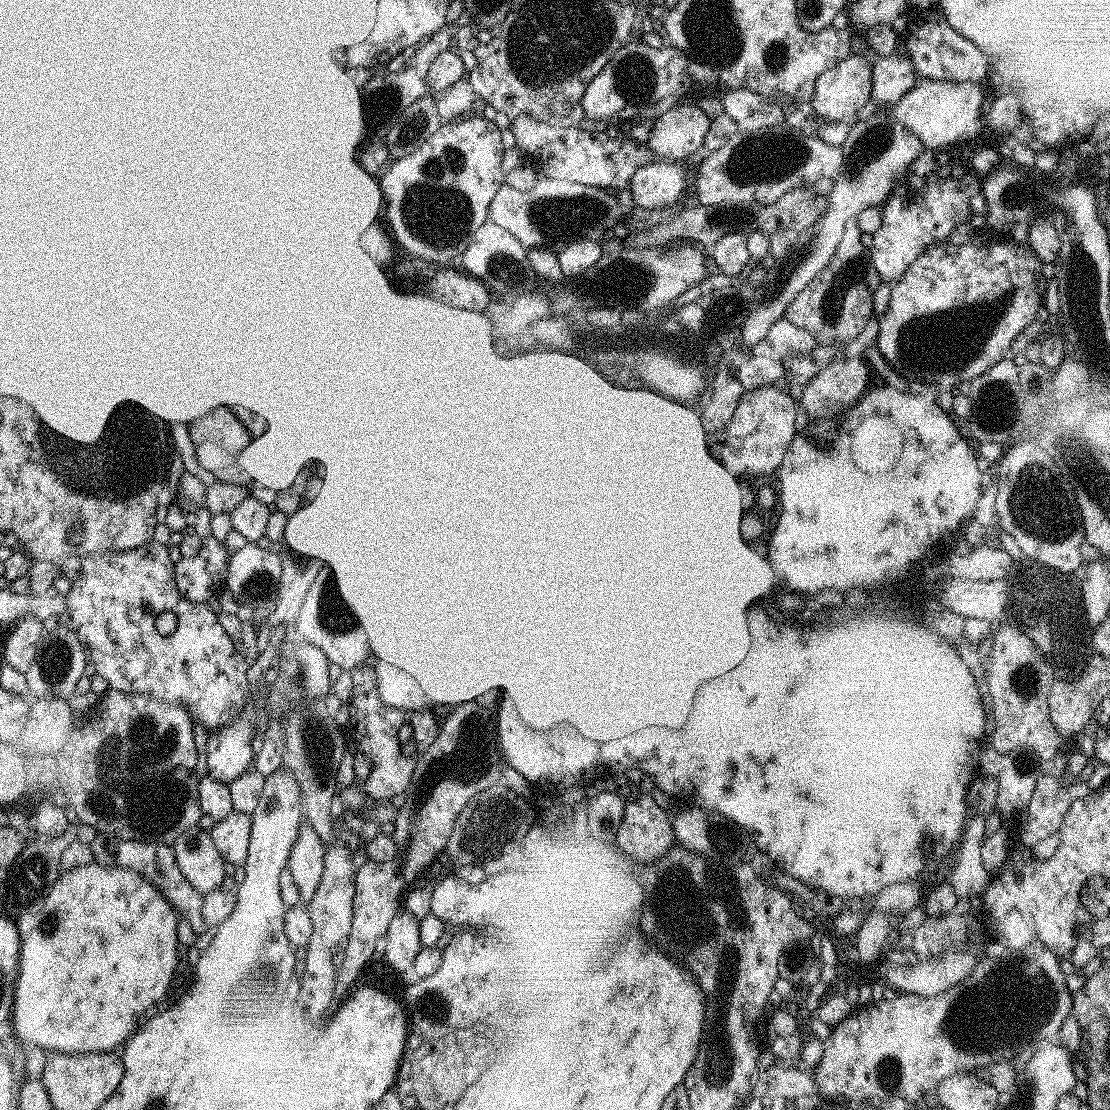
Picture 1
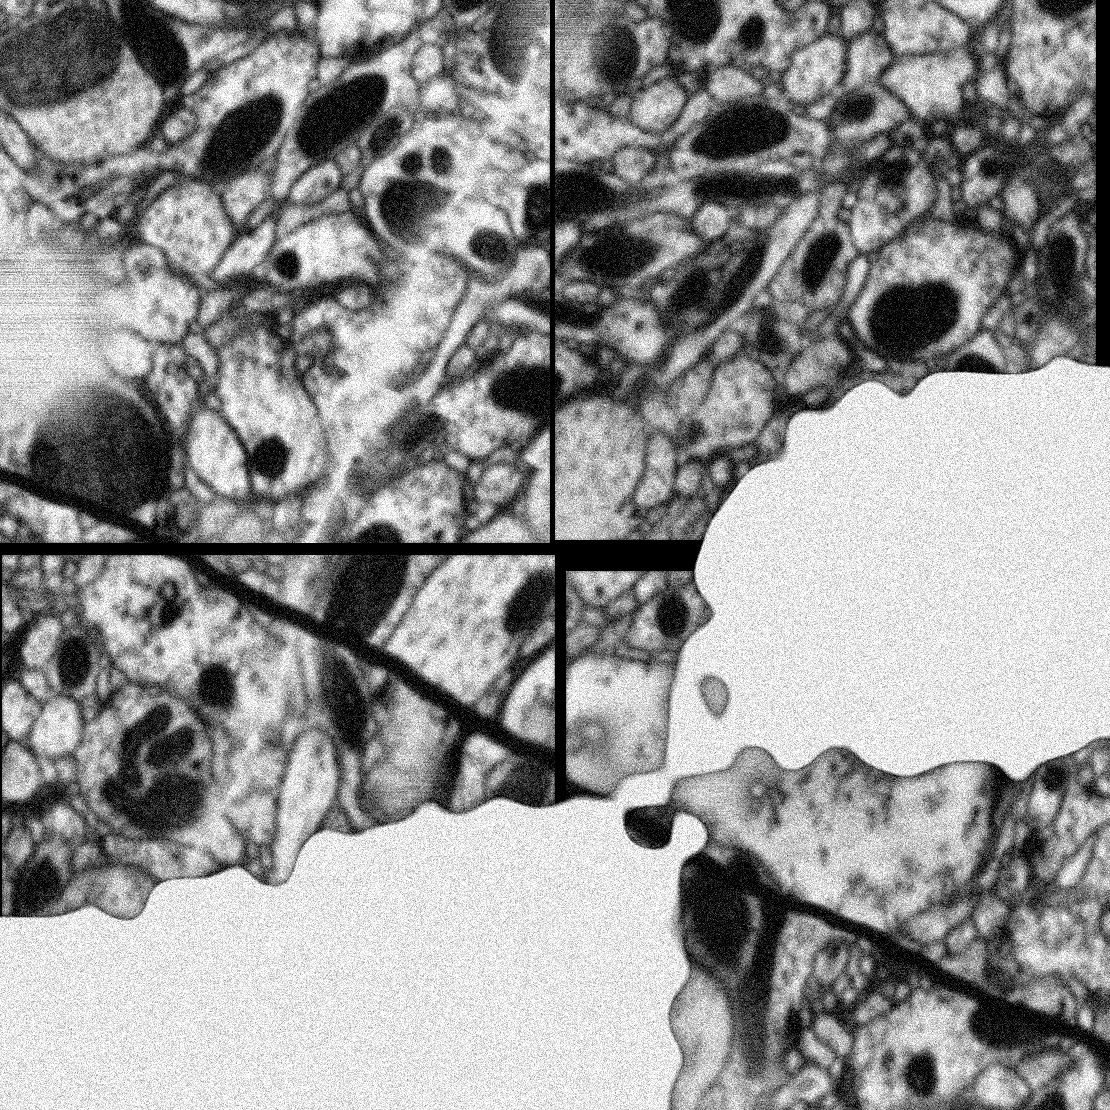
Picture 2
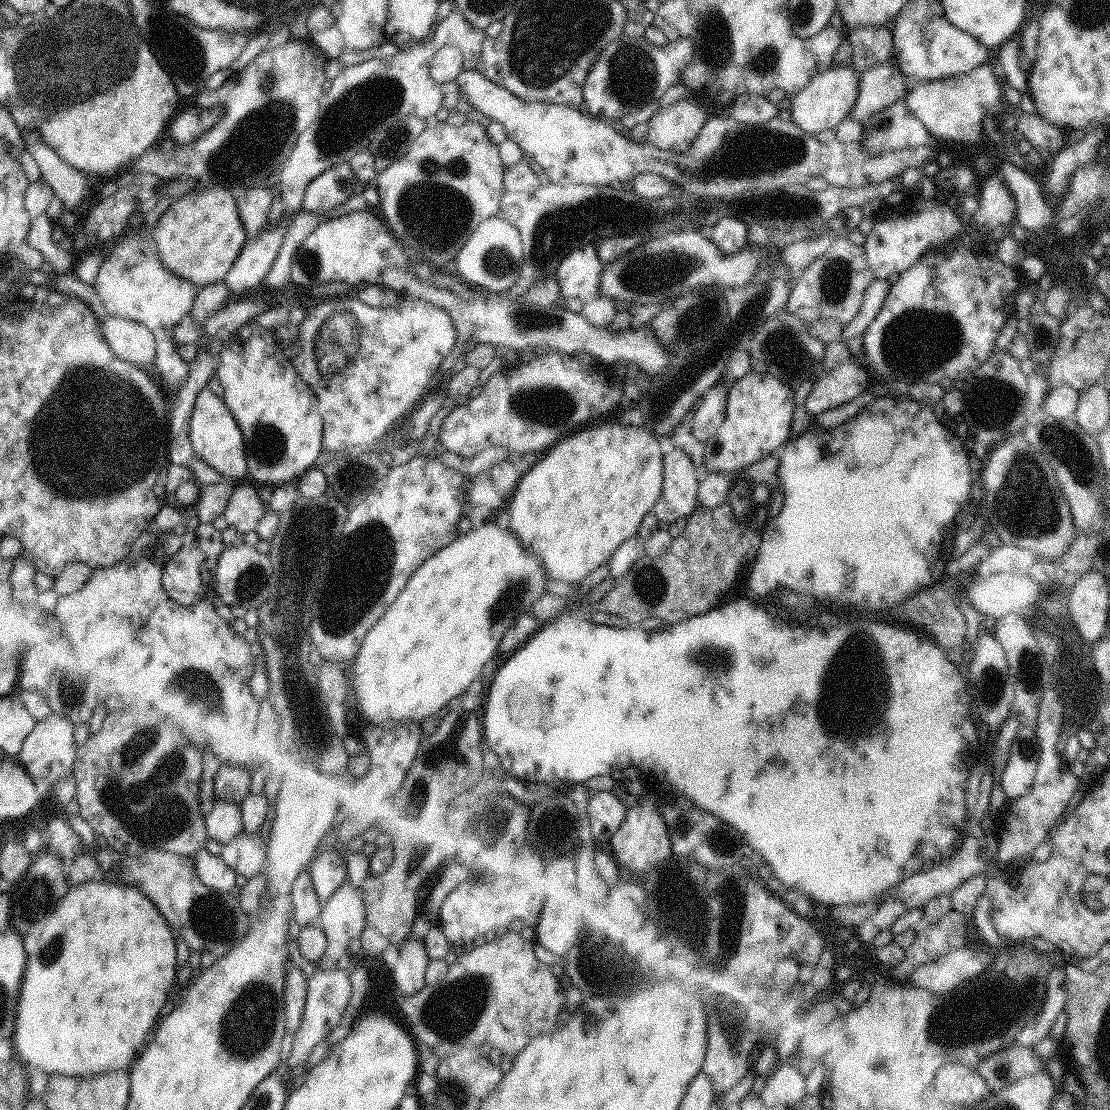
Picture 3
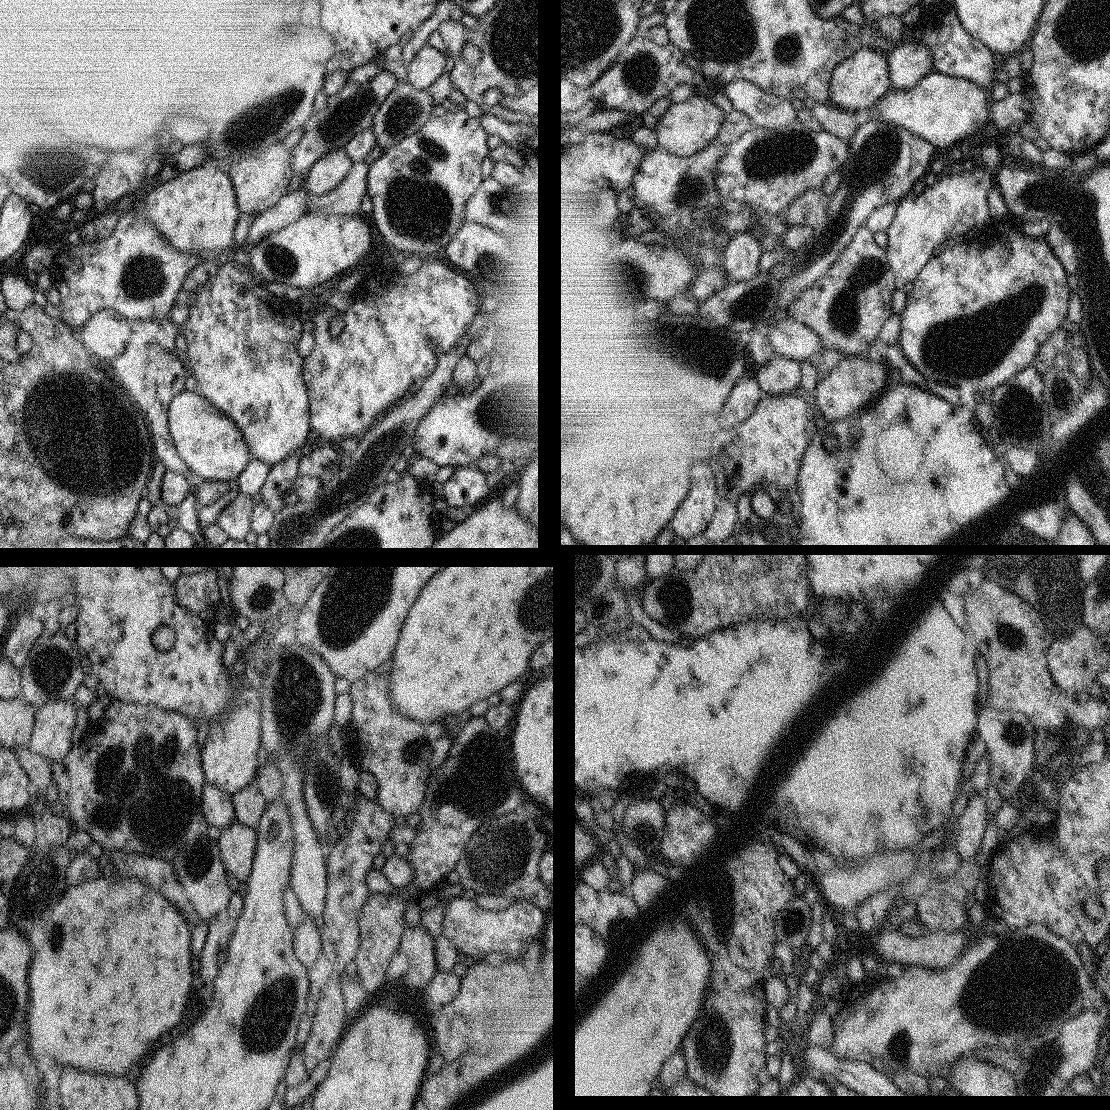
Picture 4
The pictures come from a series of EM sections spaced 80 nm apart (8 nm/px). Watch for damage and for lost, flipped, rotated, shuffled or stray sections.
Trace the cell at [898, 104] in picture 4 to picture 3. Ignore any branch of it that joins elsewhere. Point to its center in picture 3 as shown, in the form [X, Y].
[953, 109]

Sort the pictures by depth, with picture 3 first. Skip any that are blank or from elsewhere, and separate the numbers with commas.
3, 2, 1, 4

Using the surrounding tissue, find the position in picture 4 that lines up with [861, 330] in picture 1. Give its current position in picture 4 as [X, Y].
[879, 331]

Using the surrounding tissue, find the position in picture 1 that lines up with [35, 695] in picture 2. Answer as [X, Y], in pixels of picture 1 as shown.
[21, 704]

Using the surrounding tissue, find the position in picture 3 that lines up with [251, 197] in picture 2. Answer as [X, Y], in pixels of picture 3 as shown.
[267, 197]

